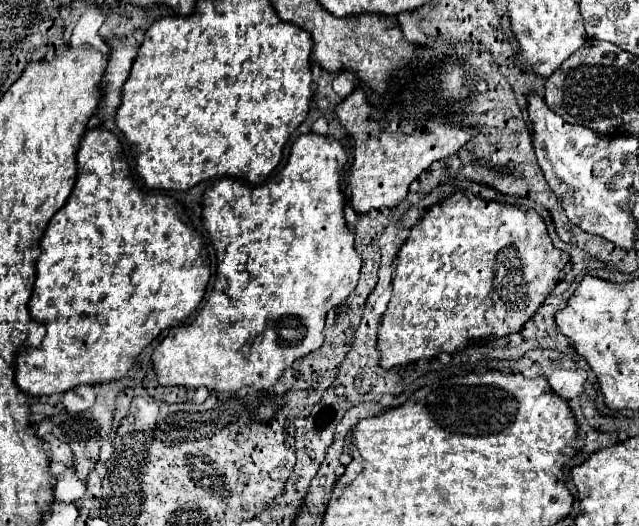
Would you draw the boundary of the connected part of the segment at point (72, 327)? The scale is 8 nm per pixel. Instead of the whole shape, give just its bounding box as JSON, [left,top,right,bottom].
[16,128,210,398]

